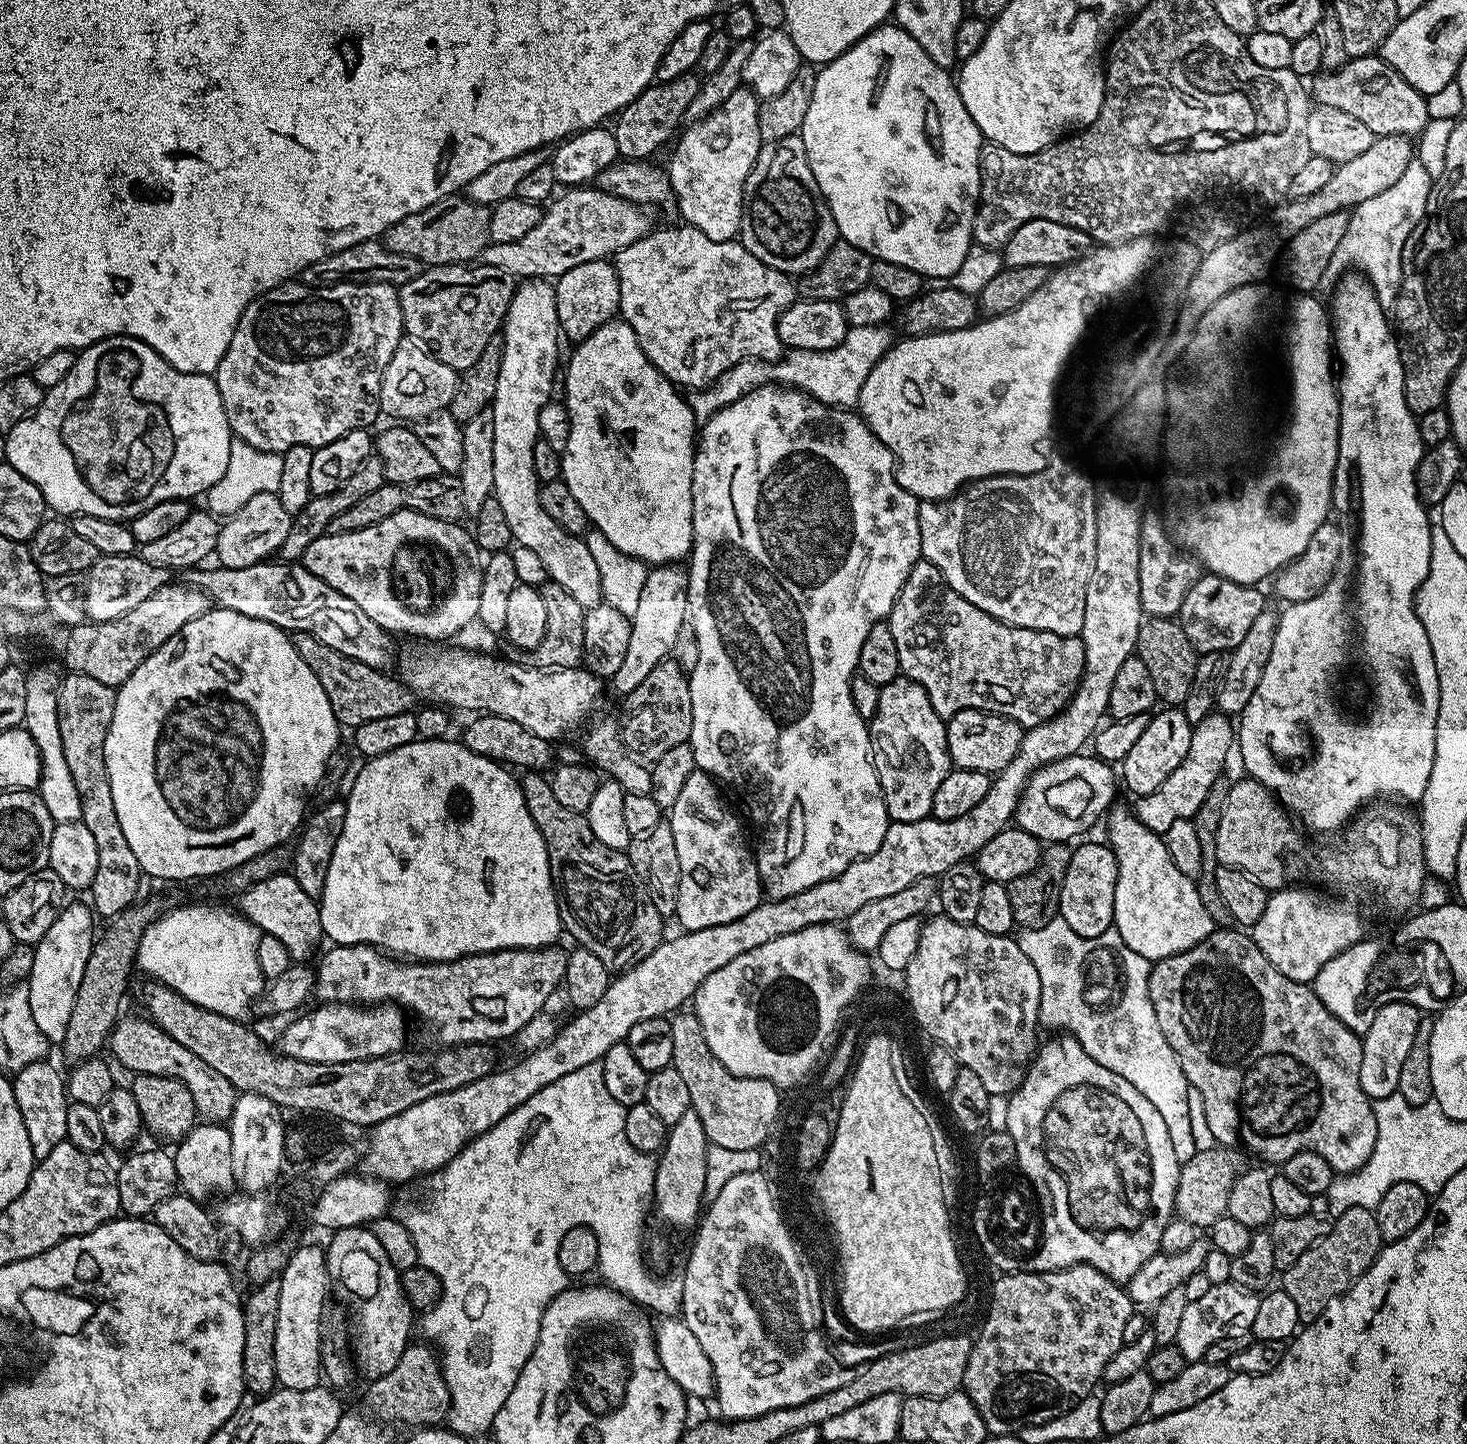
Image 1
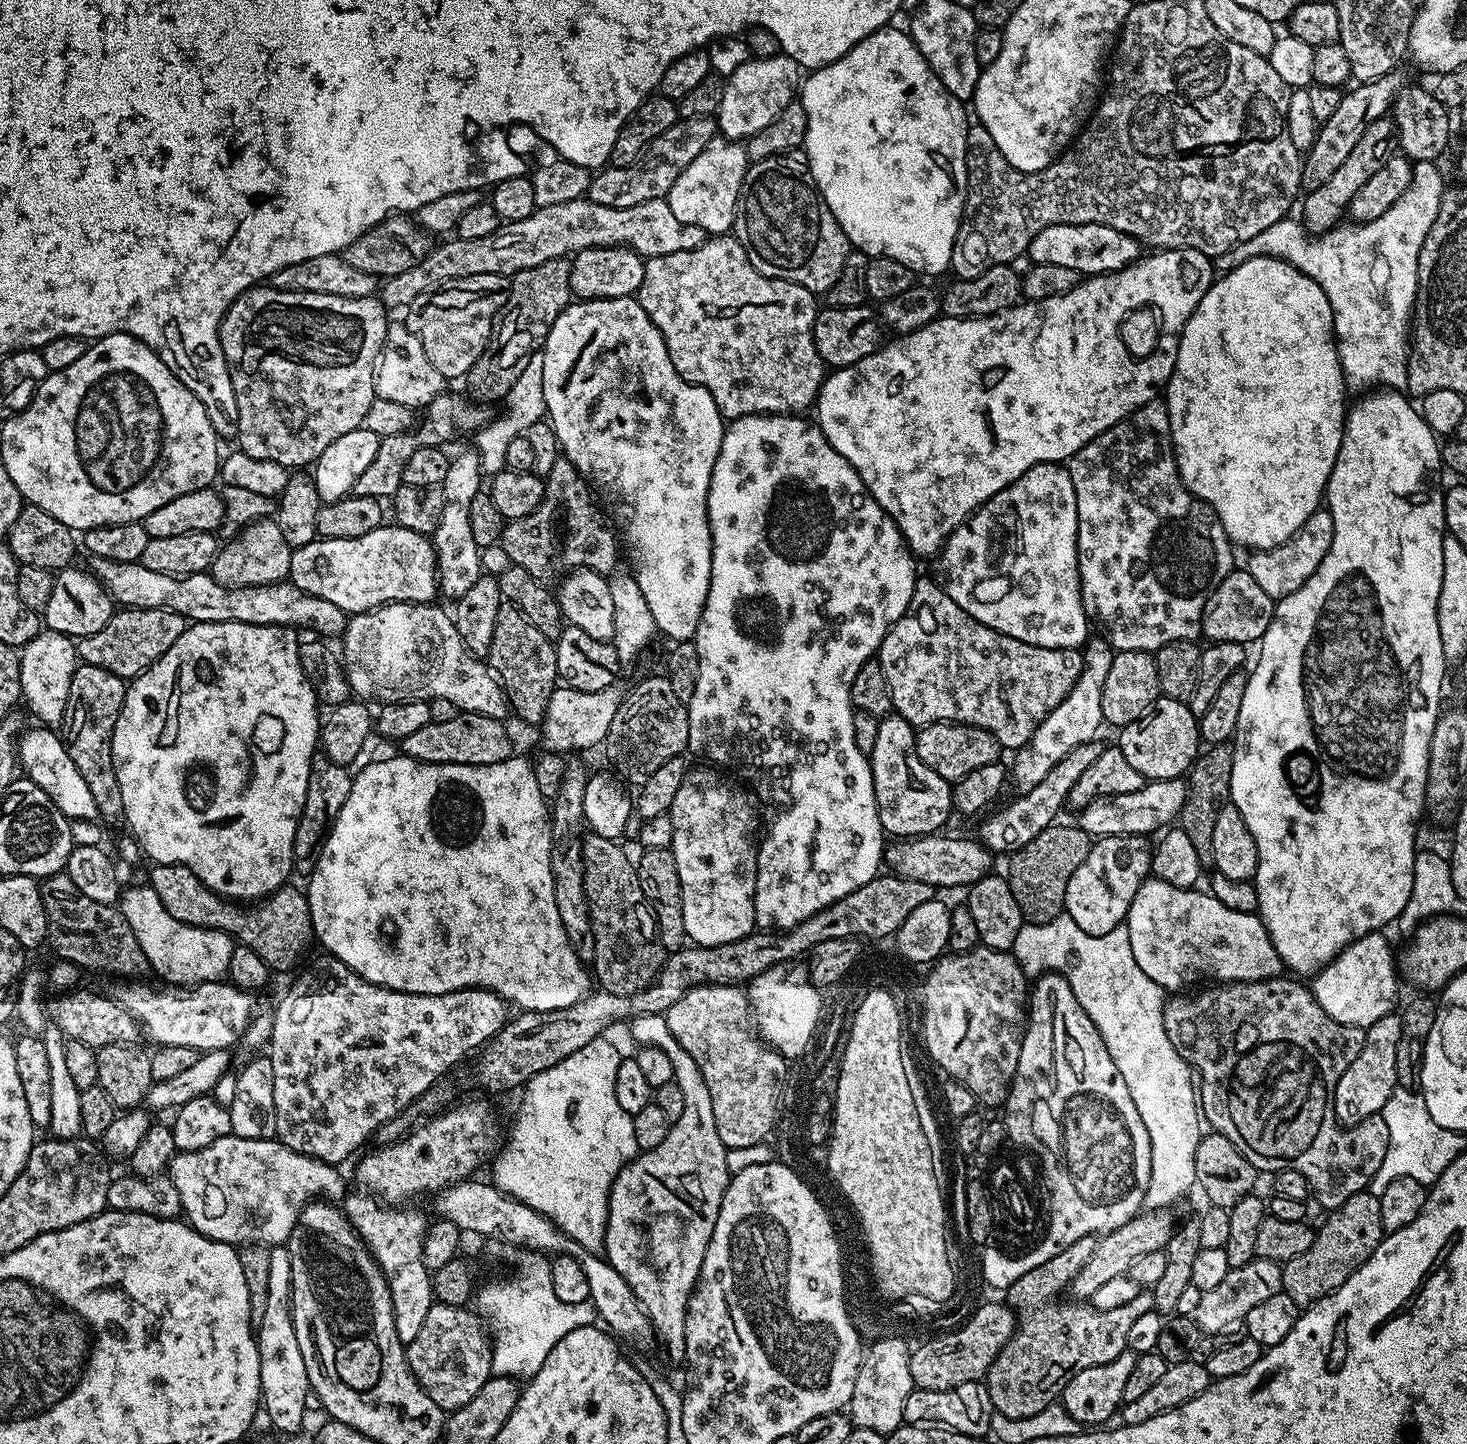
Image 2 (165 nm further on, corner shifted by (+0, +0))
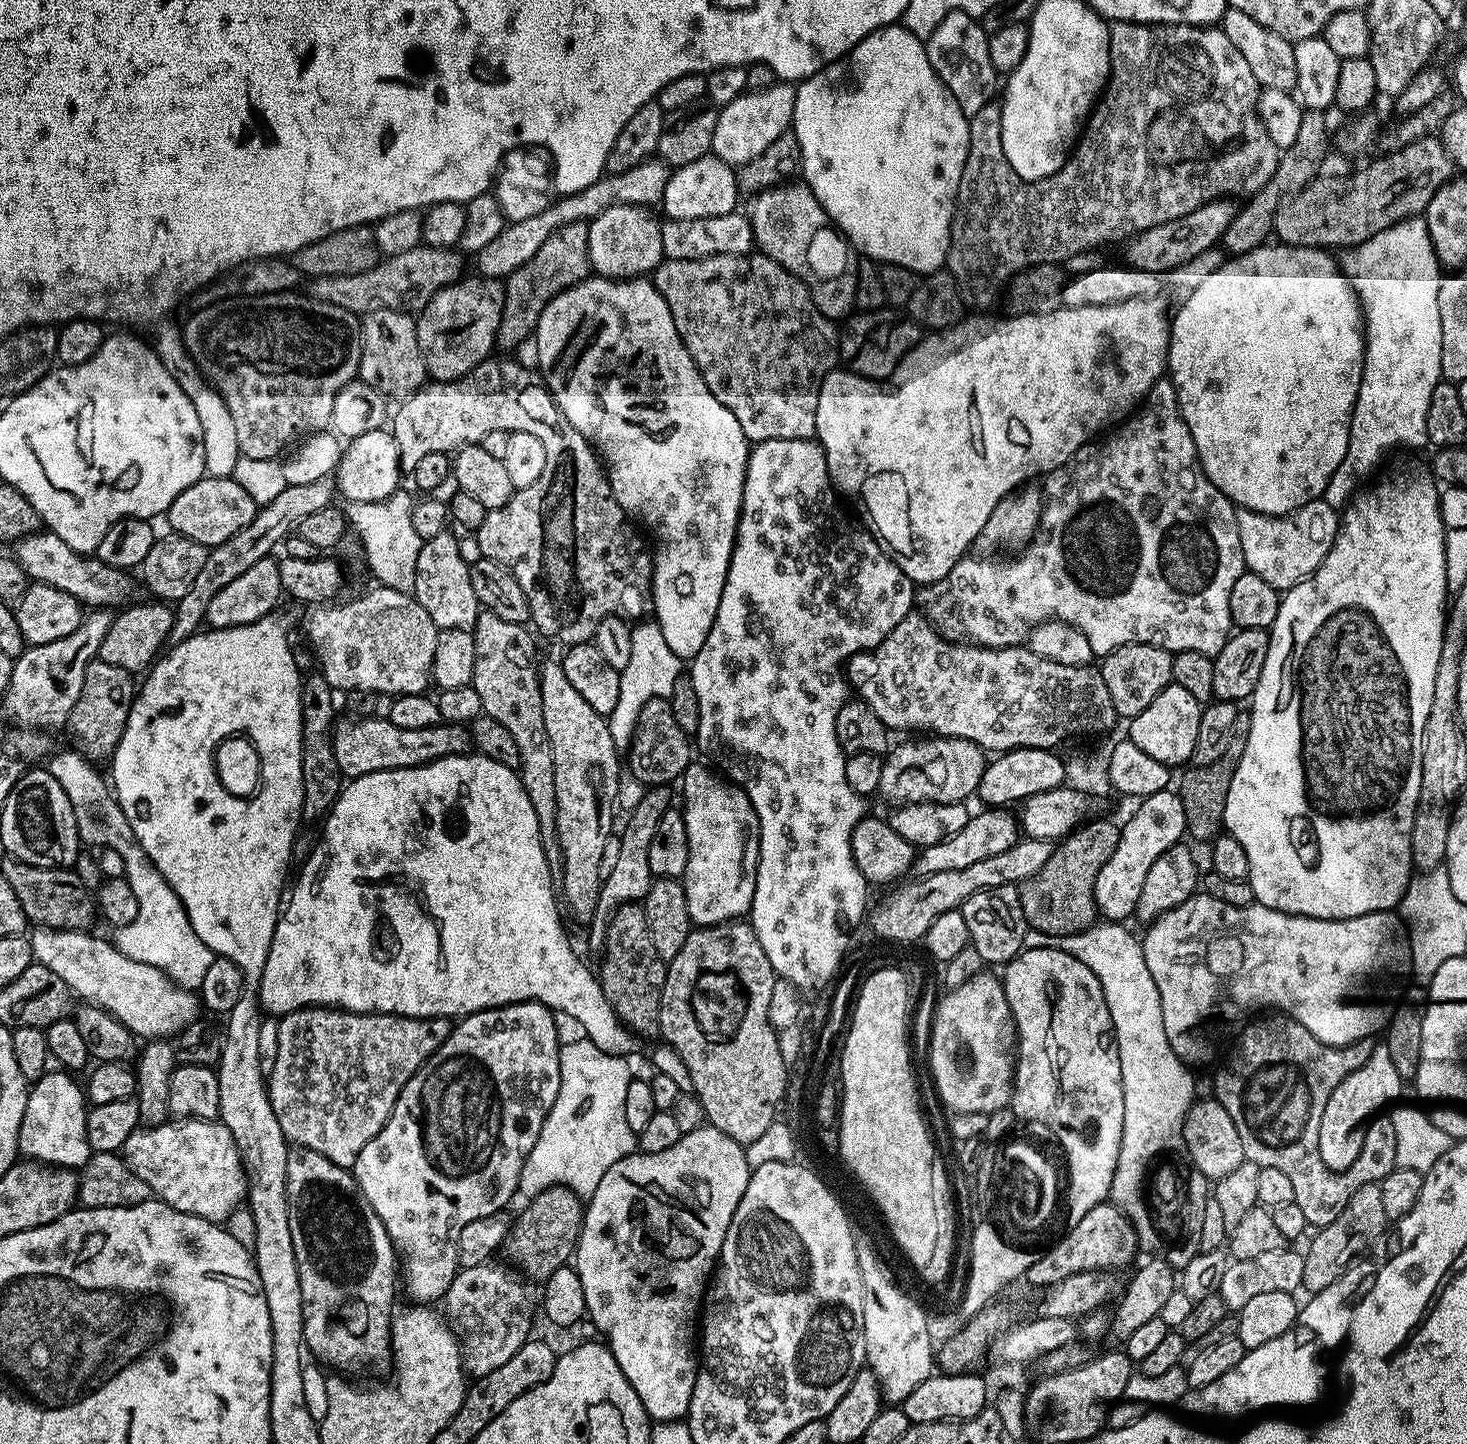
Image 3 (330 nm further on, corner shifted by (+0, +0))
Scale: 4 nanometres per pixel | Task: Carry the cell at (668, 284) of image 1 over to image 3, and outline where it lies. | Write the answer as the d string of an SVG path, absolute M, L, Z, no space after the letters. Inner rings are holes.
M728 253L686 261L665 258L656 268L654 283L662 294L666 306L670 306L674 326L678 330L690 358L694 358L696 368L702 374L706 386L710 386L710 394L714 394L714 398L718 398L718 402L722 402L722 406L726 406L726 410L730 410L730 414L734 414L734 418L738 418L738 426L742 426L742 430L750 442L762 440L810 440L815 437L818 394L822 382L829 372L837 367L840 354L840 338L837 325L820 313L814 298L810 294L810 290L804 285L804 281L787 272L777 260L772 260L766 255L747 254L735 256Z

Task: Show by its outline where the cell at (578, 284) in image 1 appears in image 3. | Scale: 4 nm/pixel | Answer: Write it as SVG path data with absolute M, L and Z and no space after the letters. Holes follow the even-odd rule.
M611 204L587 221L588 249L593 273L606 280L631 280L655 273L666 258L663 252L661 217L643 204Z

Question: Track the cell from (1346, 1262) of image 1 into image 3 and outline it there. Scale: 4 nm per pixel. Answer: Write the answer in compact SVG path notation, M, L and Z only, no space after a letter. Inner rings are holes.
M1379 1183L1362 1186L1362 1190L1358 1190L1351 1202L1344 1207L1343 1214L1334 1218L1330 1226L1315 1233L1316 1237L1308 1244L1308 1252L1303 1253L1302 1288L1305 1293L1308 1291L1308 1294L1315 1294L1326 1290L1326 1286L1338 1282L1338 1278L1342 1278L1346 1269L1352 1267L1361 1255L1359 1252L1367 1246L1368 1239L1372 1236L1372 1219L1378 1216L1378 1206L1381 1202L1382 1190Z

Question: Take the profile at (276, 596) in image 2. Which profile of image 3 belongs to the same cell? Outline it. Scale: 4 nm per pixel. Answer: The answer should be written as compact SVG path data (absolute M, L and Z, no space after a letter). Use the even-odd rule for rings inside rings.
M41 530L22 537L14 545L14 555L22 570L26 570L29 581L66 590L66 594L89 609L112 610L127 605L133 599L132 580L128 577L131 575L125 569L111 568L91 555L70 550L70 546L66 546L66 542L62 542L62 538L53 532Z

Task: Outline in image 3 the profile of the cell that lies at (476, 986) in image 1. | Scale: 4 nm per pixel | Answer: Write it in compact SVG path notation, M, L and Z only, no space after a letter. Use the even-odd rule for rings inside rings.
M313 1006L300 1008L296 1012L288 1012L279 1017L276 1029L278 1030L278 1054L274 1058L274 1066L266 1080L268 1101L274 1112L274 1118L282 1130L285 1141L292 1146L303 1146L330 1158L330 1162L339 1168L351 1169L358 1158L362 1146L370 1142L382 1130L384 1123L390 1118L400 1091L410 1082L410 1078L422 1067L426 1061L446 1042L454 1027L453 1021L447 1016L431 1016L428 1020L420 1020L417 1016L391 1016L385 1012L345 1012L342 1008L329 1008L327 1006Z

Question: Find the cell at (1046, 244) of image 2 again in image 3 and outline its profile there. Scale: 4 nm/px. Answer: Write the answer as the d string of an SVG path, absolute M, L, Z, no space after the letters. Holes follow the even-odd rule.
M1217 198L1202 205L1198 210L1190 210L1190 214L1182 218L1150 226L1145 232L1136 233L1123 245L1123 248L1125 247L1123 263L1127 267L1137 268L1143 272L1157 274L1173 272L1178 266L1190 262L1190 258L1198 258L1198 254L1217 247L1223 241L1237 211L1237 205L1231 199Z

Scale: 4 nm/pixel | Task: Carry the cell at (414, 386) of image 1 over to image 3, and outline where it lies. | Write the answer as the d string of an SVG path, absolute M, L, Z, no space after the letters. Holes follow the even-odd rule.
M376 306L363 317L358 376L365 384L374 386L388 398L410 396L425 383L424 359L418 350L416 321L409 313Z

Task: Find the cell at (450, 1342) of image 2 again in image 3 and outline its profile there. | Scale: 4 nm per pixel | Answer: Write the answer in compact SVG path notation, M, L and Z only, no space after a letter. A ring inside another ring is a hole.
M496 1263L460 1268L444 1292L442 1301L443 1315L460 1342L465 1369L473 1377L498 1370L498 1366L505 1364L513 1354L518 1354L521 1346L533 1335L536 1312L538 1316L537 1289L535 1292L532 1289L535 1287L519 1271Z

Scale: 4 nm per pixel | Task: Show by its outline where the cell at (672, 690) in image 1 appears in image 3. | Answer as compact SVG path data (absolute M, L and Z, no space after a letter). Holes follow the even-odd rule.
M664 698L646 702L646 706L642 706L642 710L638 714L636 728L632 731L632 743L630 745L630 753L632 752L631 775L645 786L671 785L673 783L671 780L679 781L689 764L693 763L694 756L692 756L691 747L693 748L693 745L690 743L689 733L684 732L682 726L678 726L678 722L674 719L671 703Z

